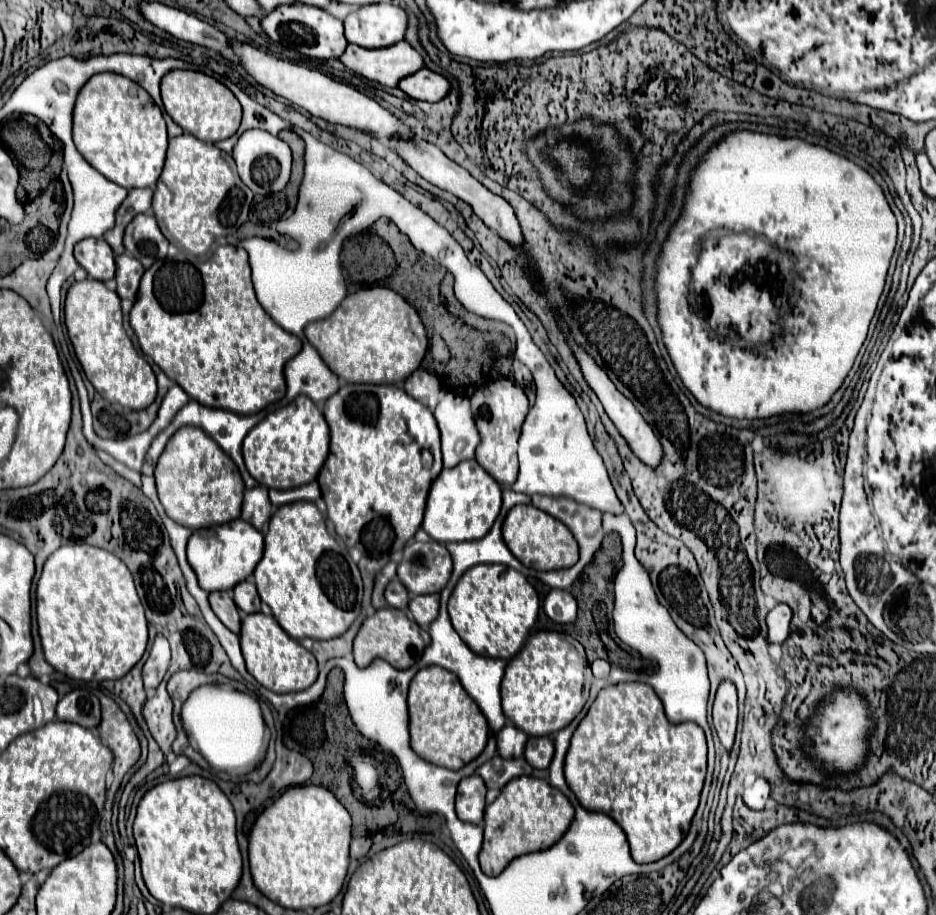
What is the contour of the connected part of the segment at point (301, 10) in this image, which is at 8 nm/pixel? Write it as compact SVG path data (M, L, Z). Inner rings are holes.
M307 4L279 6L279 10L273 10L261 18L261 26L275 44L301 52L303 56L309 56L309 58L319 58L319 60L339 58L349 44L343 34L343 20L331 16L329 12L321 8L307 6Z

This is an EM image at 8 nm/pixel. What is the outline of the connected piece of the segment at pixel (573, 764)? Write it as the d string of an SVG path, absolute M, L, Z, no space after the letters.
M643 682L605 686L579 722L565 758L565 778L583 808L611 816L627 834L637 864L657 862L687 836L707 772L707 744L699 724L671 724L655 690Z

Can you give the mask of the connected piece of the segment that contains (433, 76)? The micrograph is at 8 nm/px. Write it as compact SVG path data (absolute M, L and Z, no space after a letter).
M423 68L423 70L403 78L403 82L399 82L399 88L409 98L425 100L425 102L439 102L449 94L451 82L443 74L437 74L429 68Z

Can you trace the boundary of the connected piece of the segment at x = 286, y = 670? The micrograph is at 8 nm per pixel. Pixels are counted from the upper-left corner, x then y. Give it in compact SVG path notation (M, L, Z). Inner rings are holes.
M263 612L243 618L241 650L249 674L271 692L297 692L309 688L317 680L317 660L297 640L293 640L273 616Z

